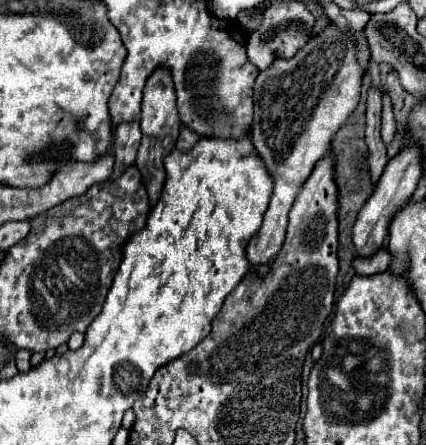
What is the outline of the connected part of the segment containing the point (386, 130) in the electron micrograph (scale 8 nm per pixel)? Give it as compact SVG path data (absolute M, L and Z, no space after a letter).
M384 93L384 109L382 109L382 141L388 147L394 139L396 133L396 123L394 123L394 115L392 115L392 105L390 99Z

